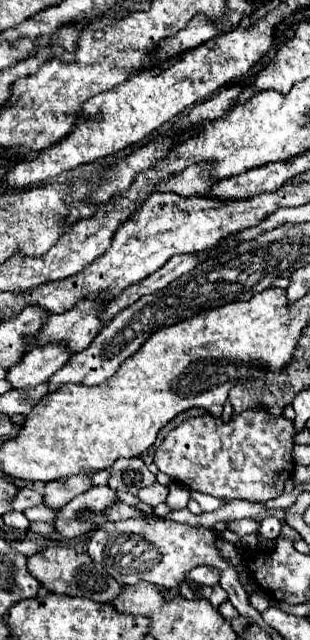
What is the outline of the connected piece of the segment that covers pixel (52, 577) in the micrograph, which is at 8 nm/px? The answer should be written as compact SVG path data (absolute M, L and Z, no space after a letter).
M46 547L36 555L28 557L28 571L40 585L52 593L62 595L78 595L98 603L110 603L116 593L120 593L120 585L114 577L110 577L102 565L96 565L88 553L78 553L72 547Z

